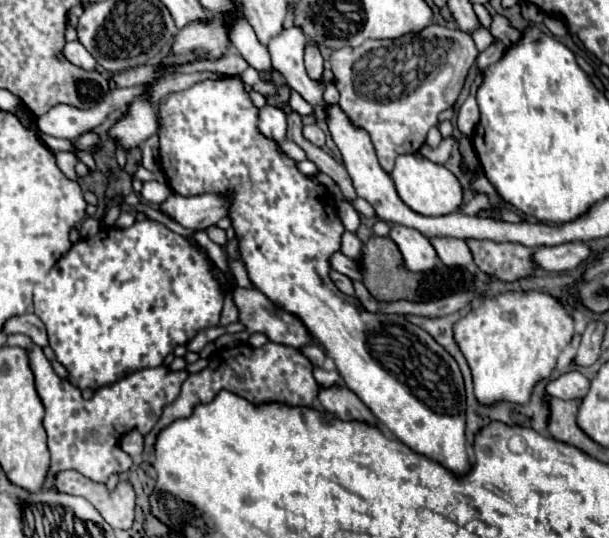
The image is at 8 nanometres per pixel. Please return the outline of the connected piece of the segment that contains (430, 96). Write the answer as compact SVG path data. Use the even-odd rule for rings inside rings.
M431 24L417 34L411 32L393 40L367 40L359 48L335 50L329 62L337 80L335 86L341 94L339 106L351 116L351 120L355 120L355 124L369 132L381 168L385 172L391 172L395 156L417 152L423 146L429 128L437 124L437 116L457 102L465 78L471 66L475 64L477 56L479 50L471 34L465 34L459 28L451 30L439 24Z

